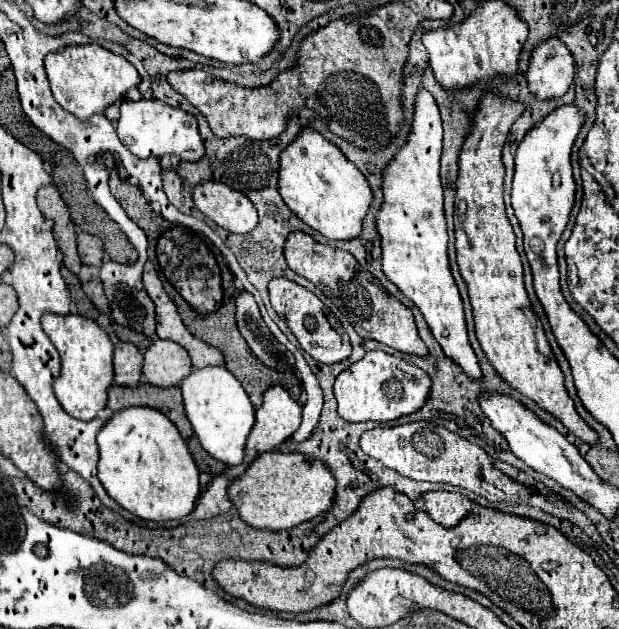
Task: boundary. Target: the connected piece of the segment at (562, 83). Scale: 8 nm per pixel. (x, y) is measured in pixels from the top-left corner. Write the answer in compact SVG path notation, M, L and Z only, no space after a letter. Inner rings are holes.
M549 37L541 45L533 47L527 81L531 93L541 99L563 97L575 77L573 55L561 41Z

